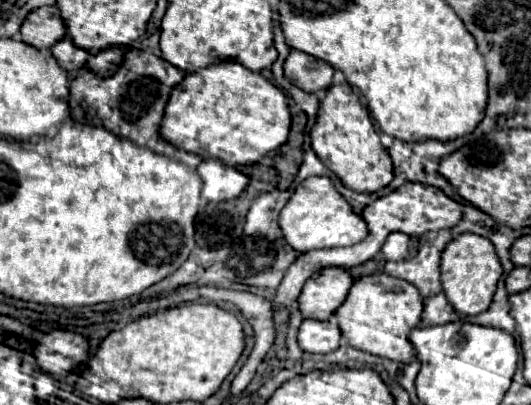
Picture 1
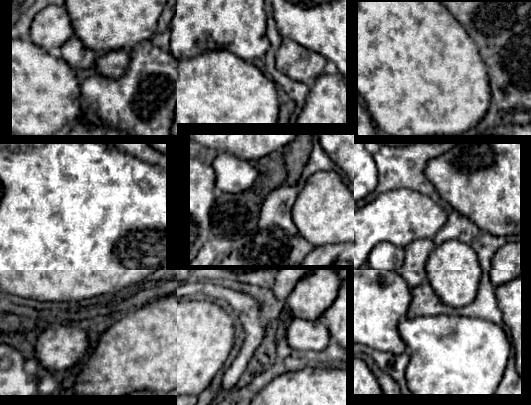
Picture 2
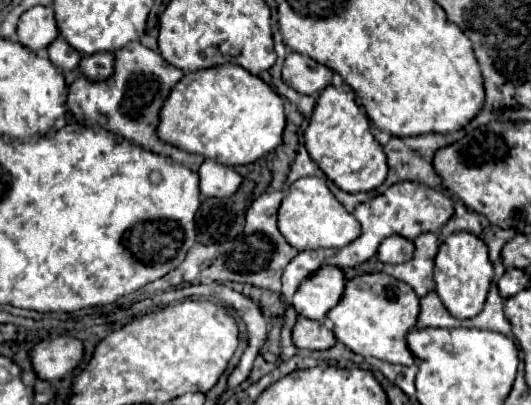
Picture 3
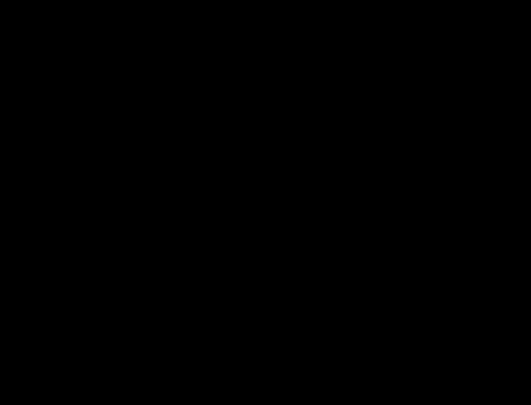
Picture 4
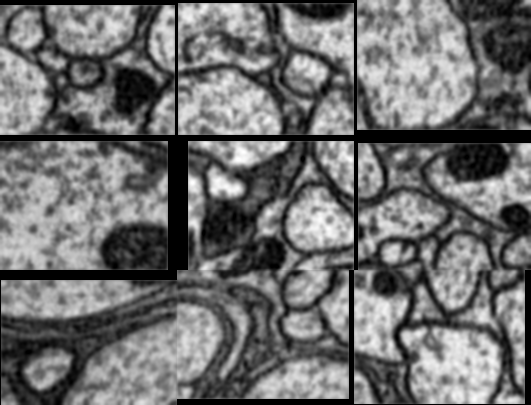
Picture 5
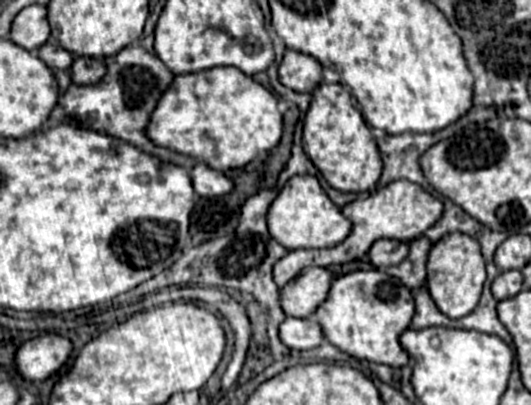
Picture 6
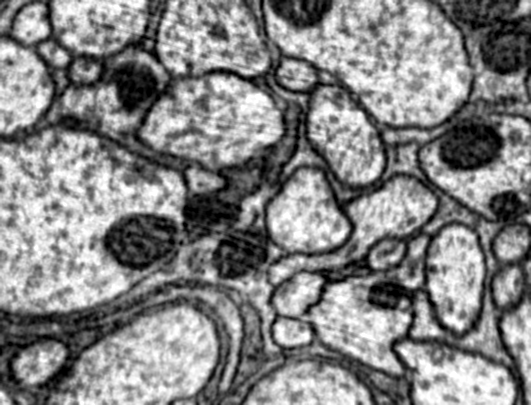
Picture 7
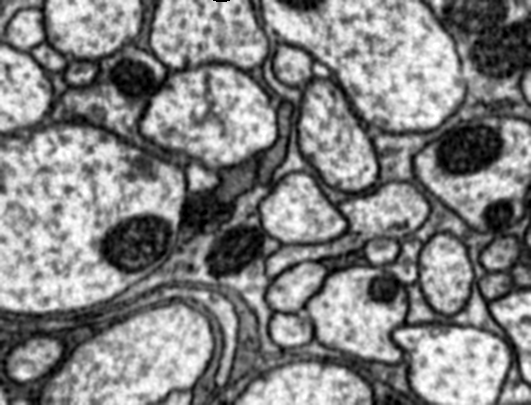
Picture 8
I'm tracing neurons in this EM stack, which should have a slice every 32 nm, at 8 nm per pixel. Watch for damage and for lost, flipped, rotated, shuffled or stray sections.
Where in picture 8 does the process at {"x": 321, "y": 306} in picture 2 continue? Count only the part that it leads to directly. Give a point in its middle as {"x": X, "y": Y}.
{"x": 290, "y": 291}

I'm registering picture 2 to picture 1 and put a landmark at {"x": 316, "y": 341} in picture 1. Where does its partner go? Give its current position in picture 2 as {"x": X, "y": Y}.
{"x": 308, "y": 340}

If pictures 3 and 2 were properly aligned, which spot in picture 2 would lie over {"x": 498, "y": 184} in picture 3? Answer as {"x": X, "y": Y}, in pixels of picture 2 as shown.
{"x": 487, "y": 192}

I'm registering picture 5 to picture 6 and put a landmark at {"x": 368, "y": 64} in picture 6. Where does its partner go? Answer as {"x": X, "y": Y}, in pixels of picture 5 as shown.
{"x": 377, "y": 54}

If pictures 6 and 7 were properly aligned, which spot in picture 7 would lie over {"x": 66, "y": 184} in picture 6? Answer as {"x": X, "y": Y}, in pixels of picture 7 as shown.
{"x": 62, "y": 185}

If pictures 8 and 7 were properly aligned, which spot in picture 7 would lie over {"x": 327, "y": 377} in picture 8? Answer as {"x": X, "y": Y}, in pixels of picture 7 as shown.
{"x": 324, "y": 376}

